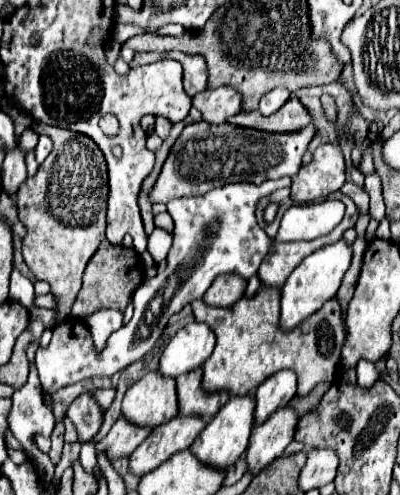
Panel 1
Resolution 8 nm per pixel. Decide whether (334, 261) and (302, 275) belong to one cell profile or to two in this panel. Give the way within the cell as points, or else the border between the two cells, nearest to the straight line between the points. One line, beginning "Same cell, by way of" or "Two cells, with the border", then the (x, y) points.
Same cell, by way of (318, 264)

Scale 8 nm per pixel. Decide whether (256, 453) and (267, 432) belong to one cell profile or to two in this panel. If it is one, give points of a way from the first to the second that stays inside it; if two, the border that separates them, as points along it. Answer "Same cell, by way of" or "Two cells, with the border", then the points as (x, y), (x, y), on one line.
Same cell, by way of (260, 443)

